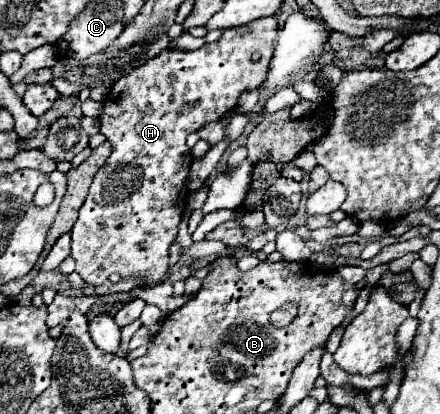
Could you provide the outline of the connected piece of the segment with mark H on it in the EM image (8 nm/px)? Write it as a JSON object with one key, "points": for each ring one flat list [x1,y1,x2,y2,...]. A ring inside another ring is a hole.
{"points":[[264,17,253,21,253,25,227,29,219,41,207,43,197,51,165,49,133,73,115,81,99,115,99,131,111,143,111,157,97,171,89,195,71,229,71,257,77,263,75,271,85,283,101,285,111,273,119,273,121,277,145,275,145,287,153,287,169,273,169,247,177,237,177,227,185,209,185,179,193,161,185,139,207,123,223,119,225,113,231,113,237,107,239,95,245,89,255,89,265,81,279,27,281,23,277,17],[253,53,261,53,261,59,253,61]]}

